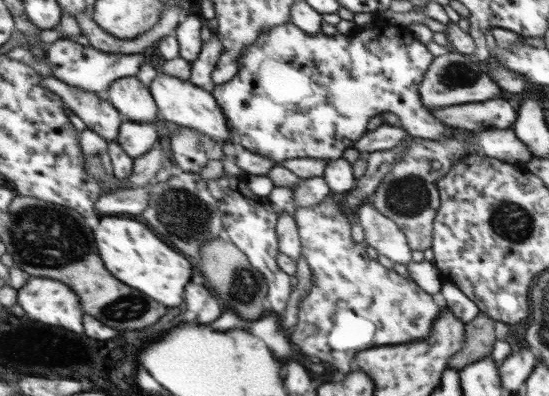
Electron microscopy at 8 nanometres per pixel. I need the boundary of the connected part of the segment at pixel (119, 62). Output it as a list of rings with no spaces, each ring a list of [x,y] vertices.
[[[58,39],[47,49],[48,60],[53,68],[53,76],[65,81],[73,88],[80,88],[97,93],[102,99],[109,99],[109,89],[114,80],[135,76],[140,66],[144,64],[142,53],[129,55],[114,55],[94,48],[84,47],[80,43],[67,39]]]

